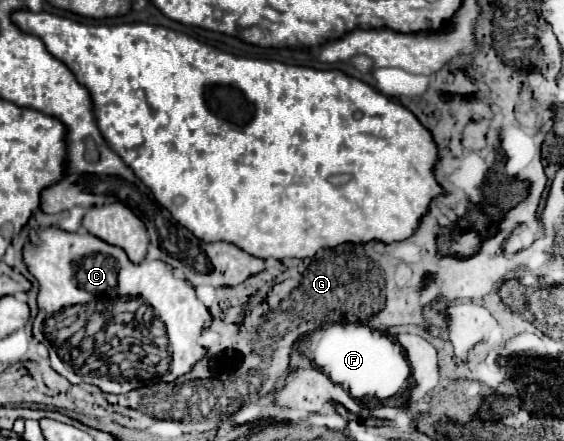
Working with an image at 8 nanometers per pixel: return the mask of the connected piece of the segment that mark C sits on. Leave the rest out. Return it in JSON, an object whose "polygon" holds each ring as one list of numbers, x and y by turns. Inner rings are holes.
{"polygon":[[47,227,37,231,37,241,31,243,31,249,23,247,23,263,29,269,29,273,39,281,39,293,37,293,37,305,39,313,33,319,33,337,37,341,47,341,43,335,43,319,49,315,59,313,67,305,77,303,89,303,91,299,113,299,113,295,141,295,147,305,153,307,155,315,163,321,167,329,167,341,169,341,169,353,171,363,167,373,151,377,149,381,135,375,133,379,127,379,125,383,115,383,111,377,105,375,91,375,73,369,67,361,63,361,57,351,51,347,51,367,67,377,71,383,93,383,105,393,127,393,131,389,159,383,159,381,173,381,179,375,185,375,195,361,199,361,205,355,205,349,197,345,197,337,203,331,203,323,211,319,207,307,195,297,195,291,191,283,175,277,163,261,141,261,139,265,133,265,127,255,113,245,103,243,95,235,89,233,65,233,55,227]]}

